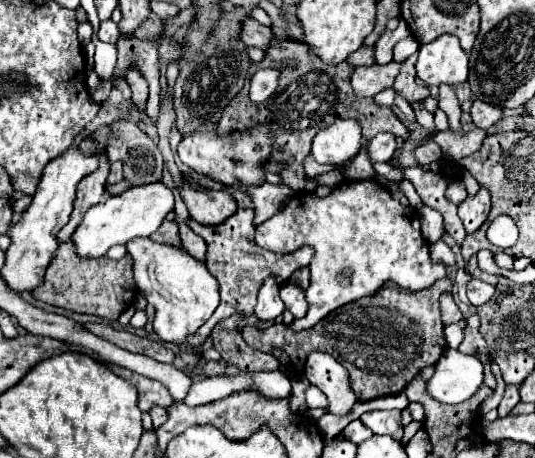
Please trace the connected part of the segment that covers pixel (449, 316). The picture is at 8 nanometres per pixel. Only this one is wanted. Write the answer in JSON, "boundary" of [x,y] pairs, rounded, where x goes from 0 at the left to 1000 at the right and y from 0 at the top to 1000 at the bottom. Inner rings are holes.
{"boundary":[[[845,642],[826,646],[822,672],[826,672],[826,699],[830,699],[830,707],[845,707],[845,703],[856,703],[856,699],[864,694],[864,681],[860,681],[860,672],[852,668]]]}

